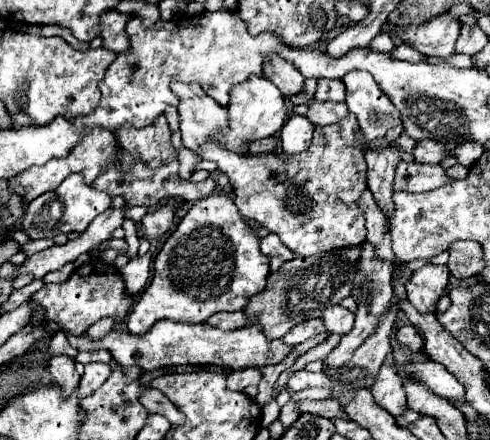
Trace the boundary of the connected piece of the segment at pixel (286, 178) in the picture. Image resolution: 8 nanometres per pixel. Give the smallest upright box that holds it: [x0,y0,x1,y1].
[170,81,366,257]

